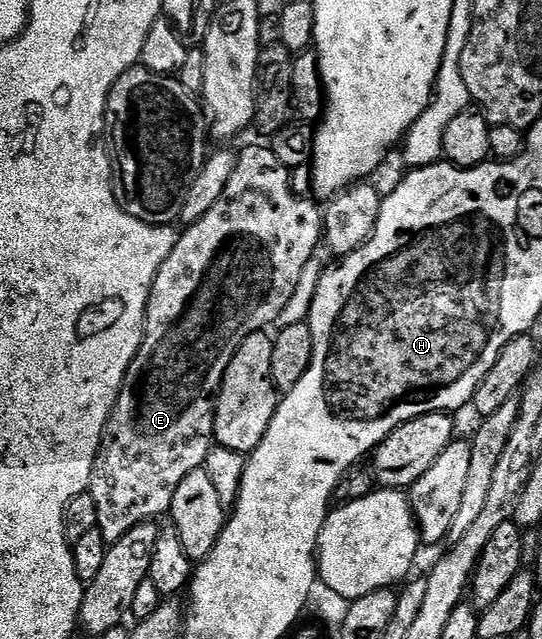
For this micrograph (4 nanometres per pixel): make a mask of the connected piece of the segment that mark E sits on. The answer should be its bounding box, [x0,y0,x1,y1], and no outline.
[88,146,324,545]

